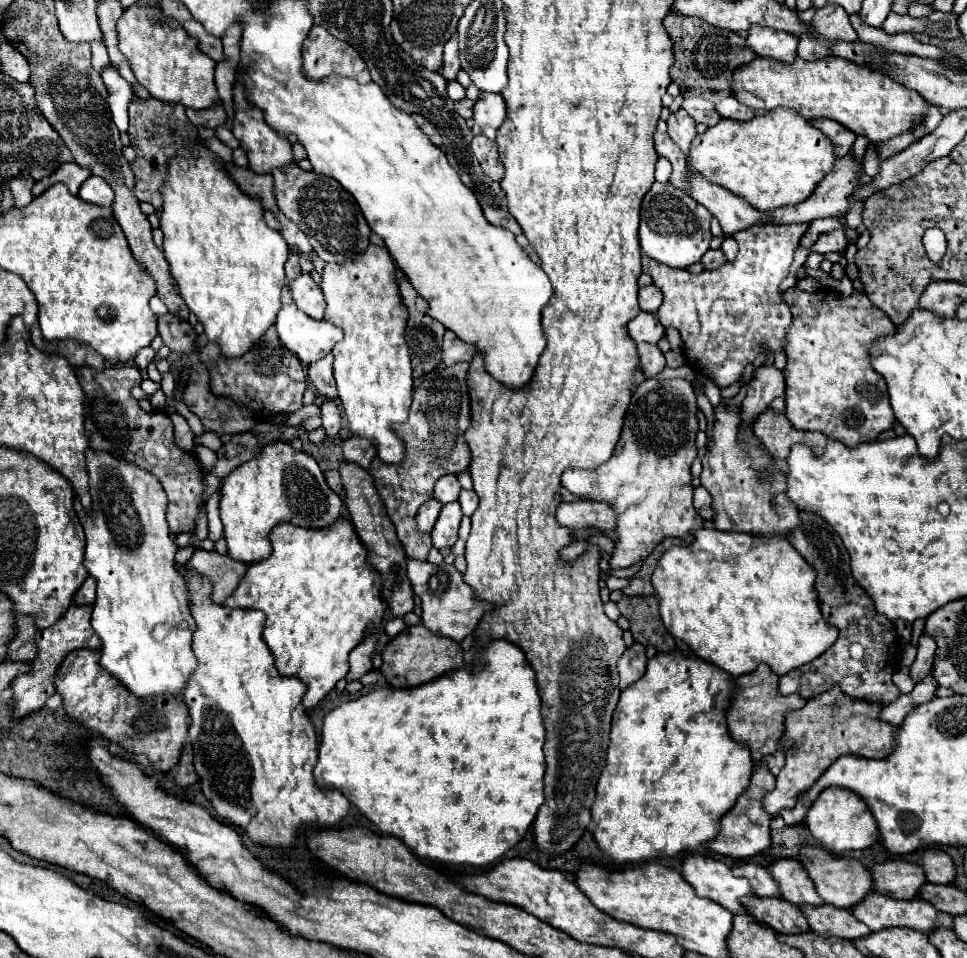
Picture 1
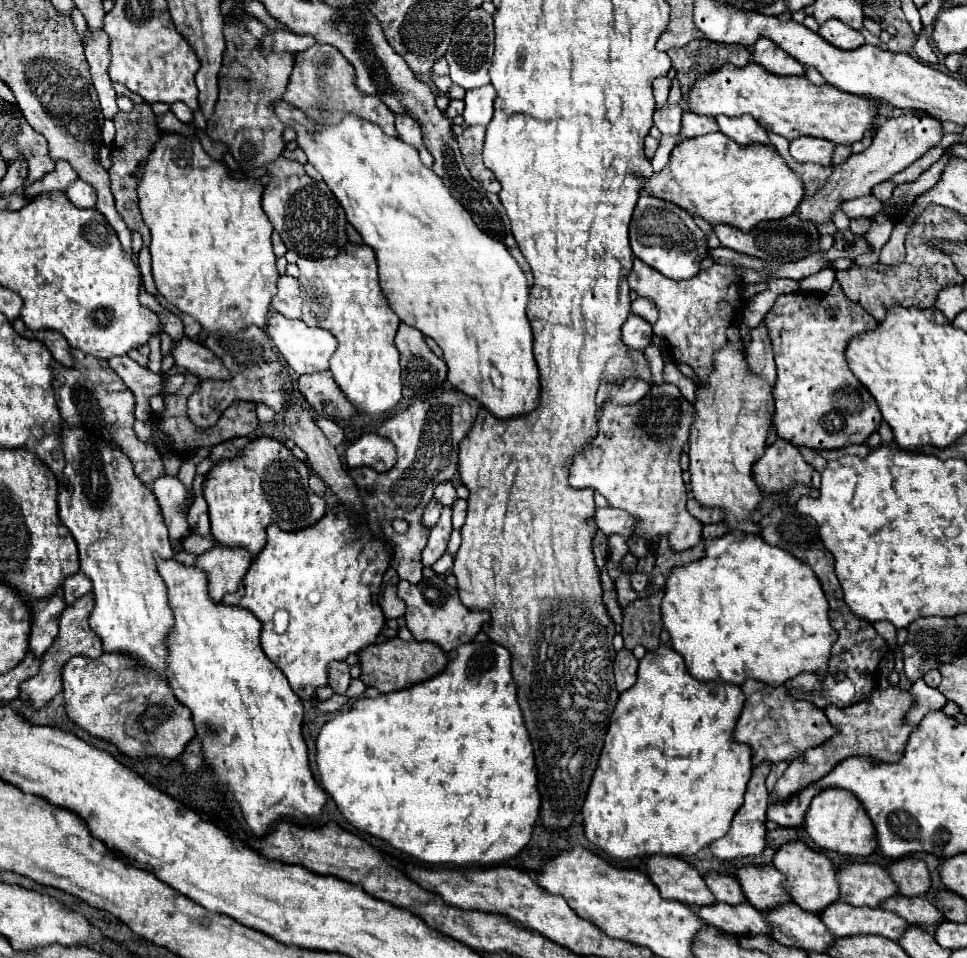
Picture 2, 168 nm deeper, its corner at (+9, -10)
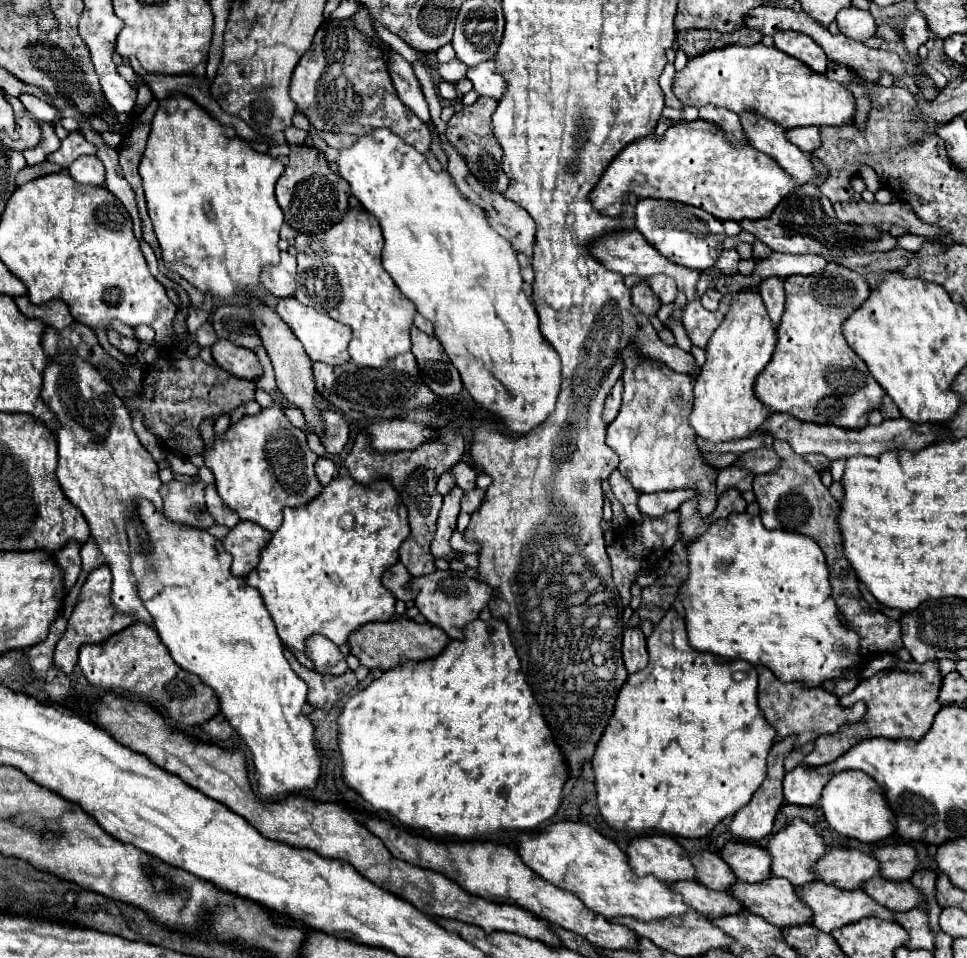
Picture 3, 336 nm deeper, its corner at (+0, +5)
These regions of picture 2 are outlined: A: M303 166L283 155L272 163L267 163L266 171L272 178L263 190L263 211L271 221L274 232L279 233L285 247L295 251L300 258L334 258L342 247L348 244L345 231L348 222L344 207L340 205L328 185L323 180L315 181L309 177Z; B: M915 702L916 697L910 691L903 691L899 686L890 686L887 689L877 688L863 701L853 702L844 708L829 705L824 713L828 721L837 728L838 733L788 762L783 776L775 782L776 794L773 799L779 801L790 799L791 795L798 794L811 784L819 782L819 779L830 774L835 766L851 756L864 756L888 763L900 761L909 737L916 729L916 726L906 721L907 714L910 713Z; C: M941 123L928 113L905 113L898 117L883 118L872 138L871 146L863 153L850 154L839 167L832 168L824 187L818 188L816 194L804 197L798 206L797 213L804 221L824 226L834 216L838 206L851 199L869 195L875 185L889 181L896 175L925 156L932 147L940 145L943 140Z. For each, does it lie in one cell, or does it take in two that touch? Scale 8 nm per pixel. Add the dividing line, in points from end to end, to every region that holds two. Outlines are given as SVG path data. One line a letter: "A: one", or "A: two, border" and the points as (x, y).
A: one
B: one
C: one

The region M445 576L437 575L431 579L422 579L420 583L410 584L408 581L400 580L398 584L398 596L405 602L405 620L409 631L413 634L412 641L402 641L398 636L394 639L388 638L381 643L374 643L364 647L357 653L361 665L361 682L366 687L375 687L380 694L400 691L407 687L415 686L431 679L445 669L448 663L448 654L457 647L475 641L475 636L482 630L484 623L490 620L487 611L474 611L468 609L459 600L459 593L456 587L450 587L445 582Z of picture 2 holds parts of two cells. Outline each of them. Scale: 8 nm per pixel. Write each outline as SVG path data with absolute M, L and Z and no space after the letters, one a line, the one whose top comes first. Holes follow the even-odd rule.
M437 575L431 579L422 579L420 583L410 584L400 580L398 596L405 602L405 620L409 631L416 641L430 642L439 645L446 654L457 647L475 641L475 636L482 630L484 623L490 620L487 611L468 609L459 600L456 587L450 587L445 582L445 576Z
M398 636L388 638L381 643L374 643L364 647L357 653L361 665L361 682L366 687L375 687L380 694L400 691L431 679L445 669L448 654L435 643L416 641L402 641Z

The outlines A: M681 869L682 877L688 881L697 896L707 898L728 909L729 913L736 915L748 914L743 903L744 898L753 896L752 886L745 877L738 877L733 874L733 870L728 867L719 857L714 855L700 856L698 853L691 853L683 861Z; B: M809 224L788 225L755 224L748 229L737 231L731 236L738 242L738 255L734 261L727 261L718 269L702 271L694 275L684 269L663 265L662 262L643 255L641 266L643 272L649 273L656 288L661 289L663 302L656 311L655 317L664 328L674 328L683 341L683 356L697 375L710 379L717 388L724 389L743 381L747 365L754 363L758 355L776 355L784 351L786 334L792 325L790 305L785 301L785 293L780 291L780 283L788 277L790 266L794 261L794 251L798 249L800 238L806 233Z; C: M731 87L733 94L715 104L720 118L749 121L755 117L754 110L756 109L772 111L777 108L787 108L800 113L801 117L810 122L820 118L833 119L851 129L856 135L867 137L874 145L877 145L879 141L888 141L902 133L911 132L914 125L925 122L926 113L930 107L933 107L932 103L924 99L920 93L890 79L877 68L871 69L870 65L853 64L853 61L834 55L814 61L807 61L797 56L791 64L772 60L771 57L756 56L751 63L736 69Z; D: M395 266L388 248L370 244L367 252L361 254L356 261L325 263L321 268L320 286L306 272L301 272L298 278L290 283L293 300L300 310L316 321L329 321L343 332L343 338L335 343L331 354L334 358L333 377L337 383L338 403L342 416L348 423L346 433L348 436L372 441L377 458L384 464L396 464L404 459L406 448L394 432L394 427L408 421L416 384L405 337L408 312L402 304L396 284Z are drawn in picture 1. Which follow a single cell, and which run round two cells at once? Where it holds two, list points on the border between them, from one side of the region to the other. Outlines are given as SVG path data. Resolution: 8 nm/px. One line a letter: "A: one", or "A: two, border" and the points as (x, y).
A: one
B: one
C: two, border (732, 94), (743, 103), (753, 110)
D: two, border (320, 286), (326, 305), (324, 319)

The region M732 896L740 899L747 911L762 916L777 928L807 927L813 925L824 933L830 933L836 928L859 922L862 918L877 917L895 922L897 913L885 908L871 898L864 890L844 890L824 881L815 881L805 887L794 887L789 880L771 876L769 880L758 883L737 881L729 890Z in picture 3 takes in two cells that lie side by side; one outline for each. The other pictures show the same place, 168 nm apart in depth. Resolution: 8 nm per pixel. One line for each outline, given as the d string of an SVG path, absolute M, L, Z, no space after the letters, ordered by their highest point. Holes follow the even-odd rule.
M771 876L769 880L758 883L737 881L732 889L729 890L732 896L740 899L747 911L751 914L762 916L764 920L770 922L777 928L807 927L812 925L812 910L806 901L803 900L796 890L796 887L785 878Z
M815 881L805 887L796 887L799 895L803 897L812 910L812 925L824 933L830 933L836 928L859 922L862 918L877 917L883 920L895 922L897 913L885 908L871 898L864 890L844 890L833 884L825 884L824 881Z

